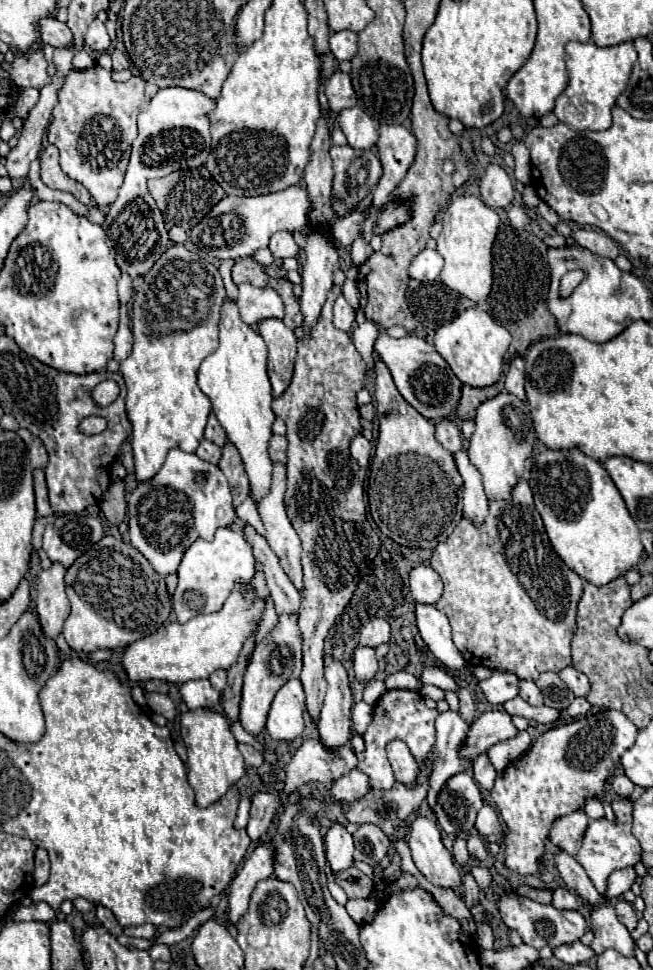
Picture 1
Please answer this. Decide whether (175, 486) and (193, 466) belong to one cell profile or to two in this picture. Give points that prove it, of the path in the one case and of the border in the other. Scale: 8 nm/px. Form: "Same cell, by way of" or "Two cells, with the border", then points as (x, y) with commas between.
Same cell, by way of (179, 485), (184, 467)

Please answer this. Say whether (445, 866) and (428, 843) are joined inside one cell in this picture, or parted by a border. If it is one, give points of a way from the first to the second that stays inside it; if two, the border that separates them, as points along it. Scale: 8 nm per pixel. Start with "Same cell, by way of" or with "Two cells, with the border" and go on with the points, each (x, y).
Same cell, by way of (438, 855)

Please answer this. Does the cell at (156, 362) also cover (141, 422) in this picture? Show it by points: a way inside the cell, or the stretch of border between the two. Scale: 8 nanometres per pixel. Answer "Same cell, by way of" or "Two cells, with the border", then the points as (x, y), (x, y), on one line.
Same cell, by way of (165, 381), (157, 392), (143, 408)

